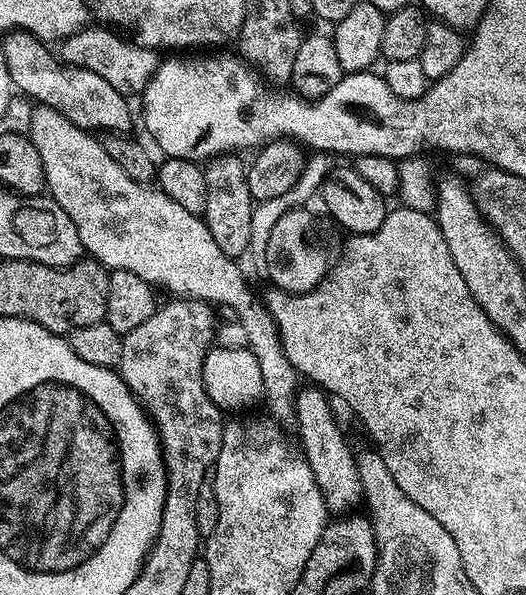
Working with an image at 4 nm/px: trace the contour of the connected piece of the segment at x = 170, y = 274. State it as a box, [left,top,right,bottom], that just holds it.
[29,104,300,418]

